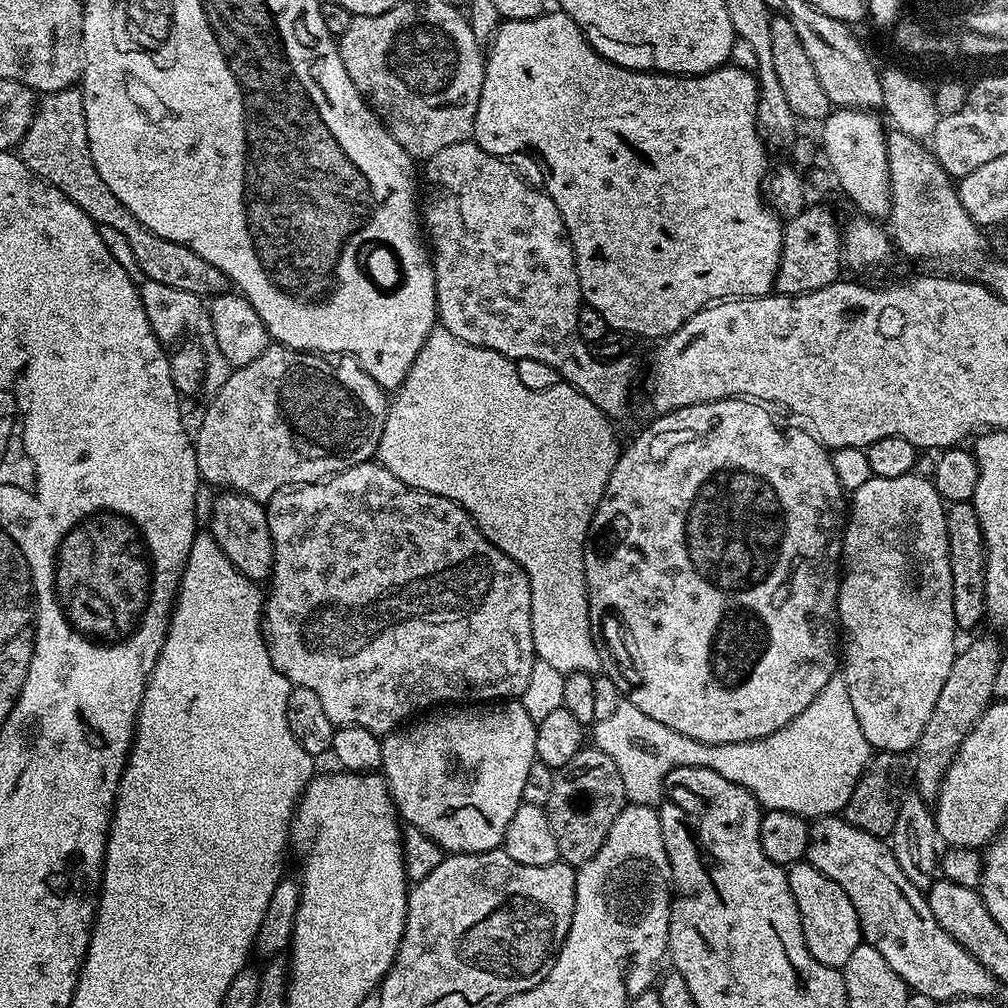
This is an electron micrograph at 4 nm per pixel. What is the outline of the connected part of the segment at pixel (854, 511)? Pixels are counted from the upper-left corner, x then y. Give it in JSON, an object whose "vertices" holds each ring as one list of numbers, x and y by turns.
{"vertices":[[909,474,902,478,878,478,872,475,863,486,858,486,858,490,851,493,850,511,847,513,844,529,840,578,840,628,843,635,844,632,848,635,848,641,845,644,843,641,842,644,842,675,846,678,846,686,850,686,850,702,854,702,854,714,858,714,858,726,862,726,862,734,866,734,866,742,873,750,905,754,911,753,918,738,922,738,922,730,926,730,926,722,930,722,930,710,934,710,934,702,938,702,938,694,942,694,942,686,950,675,950,666,954,666,954,658,958,651,946,504,940,499,936,485,929,477,927,480,924,476,916,475]]}

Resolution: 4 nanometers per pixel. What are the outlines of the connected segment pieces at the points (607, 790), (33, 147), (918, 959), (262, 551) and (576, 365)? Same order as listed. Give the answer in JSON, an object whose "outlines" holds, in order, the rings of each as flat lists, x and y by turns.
{"outlines":[[[595,746,580,749,566,766,555,769,554,787,546,809,550,830,558,842,558,854,563,863,579,866,590,862,606,842,614,818,624,809,626,797,622,786,622,774,614,766,610,754,602,754]],[[79,87,63,88,39,97,36,113,18,145,18,155,35,176,41,176,50,186,62,190,62,194,66,194,66,198,70,198,70,202,74,202,74,206,85,212,96,225,111,226,121,232,134,249,145,280,163,282,165,286,174,286,201,298,215,298,229,291,230,281,218,266,210,266,210,262,194,254,194,250,170,242,142,226,142,222,118,202,110,186,102,182,102,174,98,174,98,166,94,166,94,158,90,158,84,94]],[[839,815,822,816,811,821,810,842,808,843,806,860,807,863,813,864,818,870,822,870,822,874,826,874,826,878,838,882,838,886,842,886,842,890,846,890,846,898,850,898,850,902,854,902,854,910,860,919,860,934,863,943,874,946,874,950,878,950,878,954,882,954,882,958,886,958,886,962,890,962,894,974,901,976,915,995,917,992,918,995,925,996,928,1000,937,1000,937,1002,959,1000,962,996,992,998,997,995,995,992,996,988,998,989,998,982,988,973,986,966,979,964,949,932,942,930,942,926,938,926,938,918,934,918,934,910,930,910,925,893,918,886,914,886,914,882,910,882,910,878,906,878,906,874,902,874,902,866,898,866,898,858,894,858,891,847,881,837,866,834,866,830,858,830,850,821,841,818]],[[224,490,212,504,212,517,207,527,212,533,214,542,222,546,222,554,248,580,264,582,272,575,274,548,270,538,270,522,267,507,261,501,242,495,241,492]],[[465,142,446,146,446,150,438,150,438,154,434,154,423,165,422,228,426,233,427,243,430,245,432,269,436,272,436,315,439,327,450,330,454,338,470,346,489,348,511,360,538,358,538,362,546,362,546,366,554,366,554,370,558,370,563,383,571,384,579,392,586,394,586,398,590,398,590,402,594,402,594,406,598,406,598,410,602,410,610,418,617,418,616,416,622,415,627,410,628,403,632,400,632,387,635,386,636,378,638,378,638,368,604,368,604,358,588,356,589,347,578,334,577,316,578,310,583,305,583,296,578,282,576,255,572,249,562,214,558,206,554,206,547,191,539,187,538,189,531,188,508,164,511,163,507,159,482,150,475,142]]]}

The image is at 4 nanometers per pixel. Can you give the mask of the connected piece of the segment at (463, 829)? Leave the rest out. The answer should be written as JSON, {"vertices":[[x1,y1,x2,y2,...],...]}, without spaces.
{"vertices":[[513,698,503,702,460,702,455,706,436,706,417,715,411,722,393,728,381,739,380,768,384,779,388,782,388,792,392,795,392,803,396,805,399,819,405,825,422,830,424,834,434,838,434,842,438,842,438,846,448,854,497,851,504,843,506,826,510,826,510,818,514,818,514,810,518,810,522,802,522,785,526,782,526,774,537,760,536,725,537,721,532,720,530,714,526,714,519,699]]}

